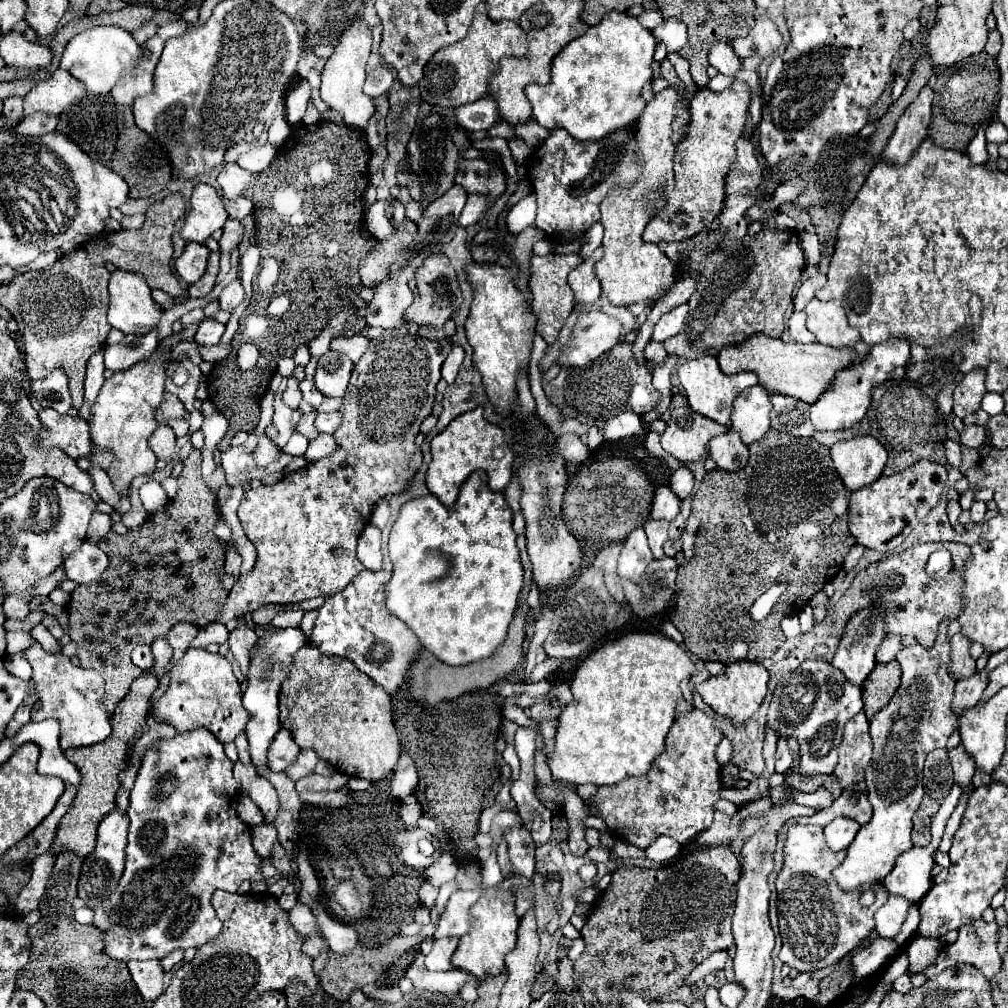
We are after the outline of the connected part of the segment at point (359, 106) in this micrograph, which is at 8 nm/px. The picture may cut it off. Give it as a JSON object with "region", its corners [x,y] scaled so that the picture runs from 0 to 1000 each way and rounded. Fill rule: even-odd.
{"region":[[[350,23],[340,35],[336,45],[332,47],[332,53],[324,59],[322,68],[318,72],[318,98],[324,102],[326,108],[334,110],[340,114],[340,120],[346,126],[362,128],[366,116],[372,110],[370,98],[360,92],[360,82],[362,82],[362,63],[368,51],[368,35],[362,35],[364,27],[360,23]]]}

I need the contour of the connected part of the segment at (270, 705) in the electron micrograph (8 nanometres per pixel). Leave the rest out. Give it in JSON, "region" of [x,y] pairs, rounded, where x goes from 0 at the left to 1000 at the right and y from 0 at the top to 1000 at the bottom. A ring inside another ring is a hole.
{"region":[[[255,622],[255,632],[263,632],[265,638],[253,642],[253,650],[249,654],[247,670],[245,670],[245,686],[241,688],[241,701],[247,705],[245,717],[245,735],[253,763],[265,763],[265,743],[277,725],[277,680],[285,672],[285,660],[291,656],[295,644],[305,638],[305,632],[299,624],[267,624]]]}

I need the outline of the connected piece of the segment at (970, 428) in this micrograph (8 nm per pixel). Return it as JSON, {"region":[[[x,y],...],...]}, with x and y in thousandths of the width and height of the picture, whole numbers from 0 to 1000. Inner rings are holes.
{"region":[[[959,422],[957,428],[953,430],[953,439],[959,443],[969,445],[975,441],[975,438],[977,438],[977,424],[973,422]]]}

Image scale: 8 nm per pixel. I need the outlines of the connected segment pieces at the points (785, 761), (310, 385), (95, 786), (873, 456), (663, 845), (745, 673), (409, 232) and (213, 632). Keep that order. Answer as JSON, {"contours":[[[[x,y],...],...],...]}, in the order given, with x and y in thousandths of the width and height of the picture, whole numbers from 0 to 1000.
{"contours":[[[[773,731],[769,753],[771,753],[771,761],[769,761],[771,767],[781,767],[783,761],[785,761],[785,757],[787,757],[785,743],[783,743],[783,739],[781,739],[781,731]]],[[[301,376],[301,378],[297,380],[297,384],[299,384],[299,390],[301,390],[301,398],[299,398],[299,402],[297,402],[297,408],[299,408],[299,410],[309,410],[309,408],[313,408],[313,406],[318,402],[320,392],[314,388],[314,384],[313,384],[313,380],[311,380],[309,376]]],[[[152,664],[142,666],[140,672],[136,672],[132,676],[128,688],[124,689],[120,699],[116,699],[114,707],[110,709],[110,717],[112,717],[110,731],[96,737],[96,739],[64,745],[64,751],[70,757],[74,757],[76,763],[80,765],[82,777],[74,789],[72,799],[63,809],[63,813],[57,820],[57,828],[55,828],[55,834],[51,838],[51,842],[55,846],[61,846],[61,842],[72,842],[72,844],[80,846],[80,850],[86,850],[88,846],[92,846],[92,842],[96,838],[96,820],[98,820],[100,813],[106,807],[110,807],[110,803],[114,803],[114,787],[118,783],[118,765],[124,763],[128,747],[130,747],[136,731],[140,731],[140,727],[144,727],[144,721],[146,721],[144,719],[144,707],[148,701],[148,691],[154,686],[156,678],[158,678],[158,674],[154,672]]],[[[864,432],[830,438],[824,443],[824,455],[842,487],[864,481],[874,473],[880,459],[880,445]]],[[[652,830],[652,832],[640,842],[642,850],[644,850],[646,854],[652,854],[652,856],[662,854],[662,852],[668,852],[674,844],[676,844],[676,838],[674,838],[672,834],[668,834],[666,830]]],[[[729,656],[723,658],[719,668],[705,672],[693,680],[689,680],[691,688],[695,689],[695,693],[715,711],[723,713],[727,719],[735,721],[757,697],[759,688],[761,688],[761,676],[763,676],[763,668],[759,662],[755,662],[753,658],[747,656]]],[[[406,217],[384,237],[376,239],[372,247],[362,255],[358,261],[358,283],[372,287],[384,273],[386,273],[386,263],[392,259],[396,249],[400,249],[408,239],[414,229],[414,223]]],[[[211,618],[211,620],[205,620],[203,624],[197,626],[197,630],[191,634],[191,642],[205,642],[207,638],[225,638],[227,634],[227,624],[219,618]]]]}

